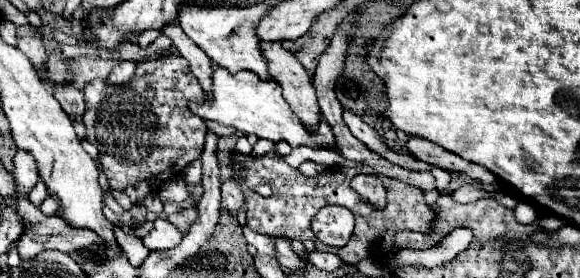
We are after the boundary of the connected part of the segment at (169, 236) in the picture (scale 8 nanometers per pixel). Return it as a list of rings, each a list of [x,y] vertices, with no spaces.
[[[157,218],[155,220],[155,228],[143,238],[143,244],[149,250],[169,250],[173,246],[177,246],[181,242],[183,234],[167,220]]]

